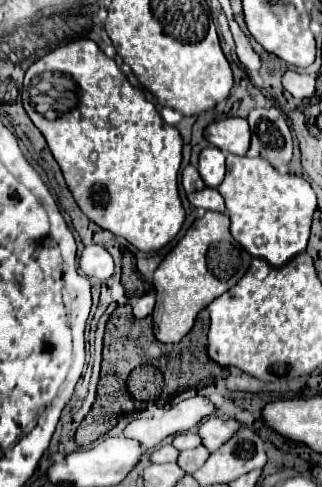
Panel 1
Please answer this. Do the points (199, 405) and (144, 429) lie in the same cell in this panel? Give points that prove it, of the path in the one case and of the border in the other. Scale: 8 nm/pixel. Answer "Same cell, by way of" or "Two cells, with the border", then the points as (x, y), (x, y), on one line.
Same cell, by way of (171, 423)

